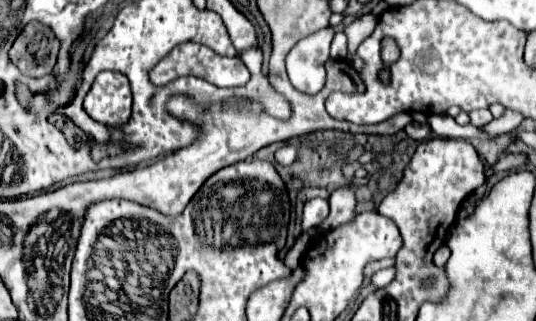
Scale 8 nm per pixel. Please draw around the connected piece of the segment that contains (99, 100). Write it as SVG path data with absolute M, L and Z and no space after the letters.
M114 71L100 73L86 95L86 113L106 127L122 127L128 123L132 113L128 79Z

